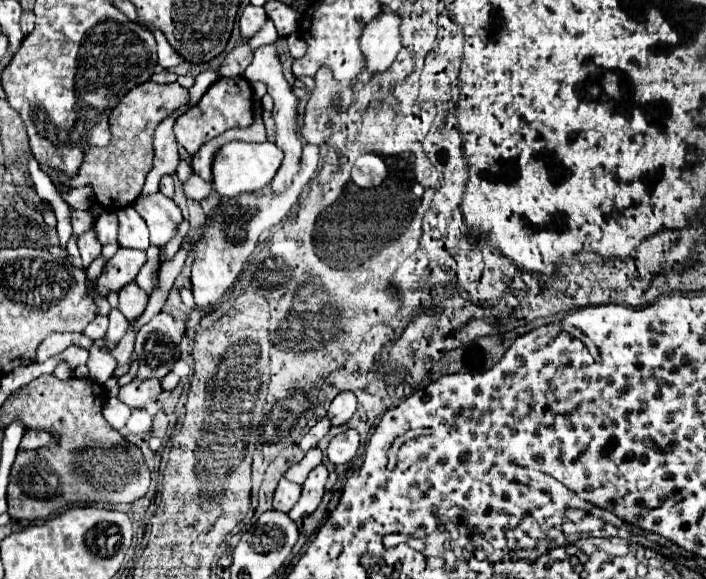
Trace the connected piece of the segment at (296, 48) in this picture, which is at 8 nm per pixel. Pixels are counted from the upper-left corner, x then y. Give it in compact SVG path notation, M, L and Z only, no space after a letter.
M291 33L291 35L287 37L287 45L289 45L289 53L291 53L293 59L301 59L301 57L305 55L305 51L307 51L307 45L305 45L305 41L301 39L299 33Z

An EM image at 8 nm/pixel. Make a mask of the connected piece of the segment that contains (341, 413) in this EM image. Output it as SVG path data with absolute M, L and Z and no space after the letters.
M343 391L339 393L331 407L327 409L327 417L331 421L331 425L343 425L351 419L351 415L355 413L355 405L357 405L357 397L351 391Z

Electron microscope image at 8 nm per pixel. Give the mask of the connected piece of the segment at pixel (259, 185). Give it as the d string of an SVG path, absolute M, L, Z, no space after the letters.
M229 141L221 145L213 157L213 167L211 167L213 191L217 191L221 197L235 197L243 191L261 191L265 185L269 185L269 181L277 173L281 161L283 161L283 151L271 141L263 143Z

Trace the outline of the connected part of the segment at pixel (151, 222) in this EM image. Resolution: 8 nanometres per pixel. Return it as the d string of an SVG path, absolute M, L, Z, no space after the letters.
M159 191L153 195L139 197L133 203L133 209L145 219L151 233L151 245L157 247L171 241L171 237L177 233L177 225L183 219L181 209L175 205L175 201L167 199Z

